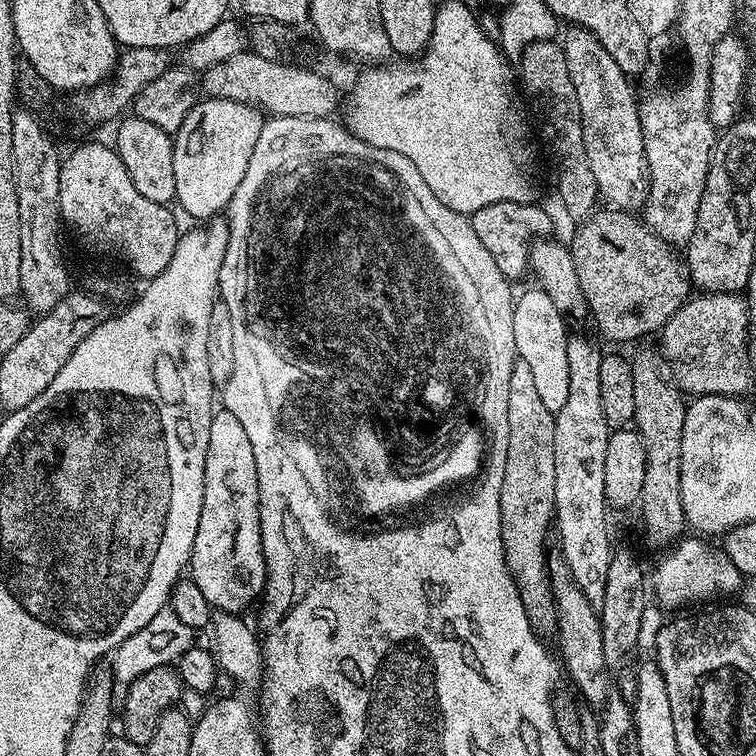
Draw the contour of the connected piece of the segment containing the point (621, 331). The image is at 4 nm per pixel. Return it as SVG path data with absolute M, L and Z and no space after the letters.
M593 211L587 220L579 225L576 237L570 240L574 271L582 285L582 294L588 303L588 316L596 323L596 328L608 340L624 344L627 340L640 340L643 336L659 333L670 322L672 315L684 307L689 299L688 291L694 285L688 273L688 265L676 257L677 249L654 234L648 225L636 220L631 211Z

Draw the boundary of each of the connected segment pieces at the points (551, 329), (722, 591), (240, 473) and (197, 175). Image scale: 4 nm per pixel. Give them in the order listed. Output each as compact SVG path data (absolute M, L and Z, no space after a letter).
M532 286L529 292L524 292L515 297L514 300L514 342L516 343L516 354L519 359L526 362L526 366L530 366L530 370L534 373L534 386L538 390L542 403L546 405L546 410L558 413L562 410L562 406L566 406L566 402L570 398L570 362L568 361L568 337L569 329L564 329L566 318L558 310L558 306L554 306L554 302L549 298L543 290L538 286Z
M686 536L678 540L657 564L650 584L656 599L668 608L698 604L728 596L743 587L744 577L724 549L710 548L703 539Z
M222 410L213 411L210 422L210 446L206 446L206 478L202 498L202 518L198 522L198 534L194 534L194 550L190 561L190 578L202 590L202 598L217 612L247 613L252 603L263 597L266 574L266 558L262 552L260 533L260 507L258 506L258 466L254 466L254 450L245 428Z
M200 98L197 99L195 106L190 110L190 114L186 114L186 122L182 122L182 126L175 132L172 145L174 146L174 186L176 187L175 203L184 207L184 212L188 216L193 216L196 222L207 222L213 218L219 217L225 211L230 202L230 198L234 198L234 190L238 187L238 182L242 182L242 177L246 174L246 166L250 163L250 154L254 154L254 146L258 143L258 134L262 134L262 126L264 125L266 116L254 104L243 104L242 102L234 102L226 98Z

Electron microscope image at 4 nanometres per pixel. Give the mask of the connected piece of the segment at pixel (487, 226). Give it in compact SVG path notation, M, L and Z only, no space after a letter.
M498 202L494 206L486 206L482 210L471 213L474 234L482 238L482 246L490 250L498 270L502 270L502 274L510 282L516 282L523 272L529 271L534 242L553 235L552 220L538 205L539 203L536 202L531 204Z

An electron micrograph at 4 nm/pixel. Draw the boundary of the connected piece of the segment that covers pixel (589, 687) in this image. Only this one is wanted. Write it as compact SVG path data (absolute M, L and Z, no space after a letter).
M552 554L548 557L548 577L552 579L552 593L556 603L555 637L560 638L560 652L566 676L576 683L575 691L582 697L583 703L593 709L603 709L613 691L614 682L606 662L606 653L602 651L602 626L597 607L590 603L586 594L572 581L570 566L566 566L563 556Z

